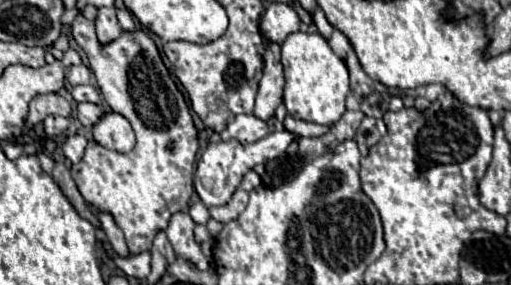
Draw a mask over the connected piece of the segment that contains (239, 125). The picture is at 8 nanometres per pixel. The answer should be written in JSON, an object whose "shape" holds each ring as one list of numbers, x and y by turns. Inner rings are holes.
{"shape":[[241,114,241,116,235,116,227,124,227,128,221,132,221,138,223,140,235,138,241,144,251,144,251,142,265,138,267,134,269,134,269,126,265,120,261,120,253,114]]}

